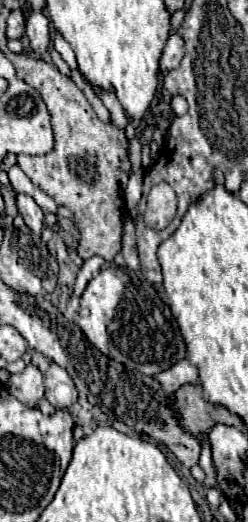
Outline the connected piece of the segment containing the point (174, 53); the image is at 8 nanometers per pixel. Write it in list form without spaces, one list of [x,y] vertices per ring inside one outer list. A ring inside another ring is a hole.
[[[170,35],[162,57],[160,57],[160,73],[168,73],[170,69],[176,69],[180,65],[180,59],[184,57],[184,41],[180,39],[180,35]]]

